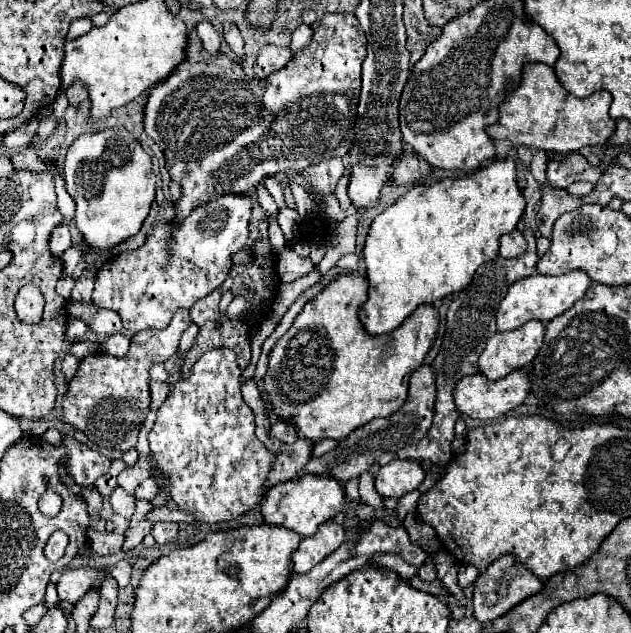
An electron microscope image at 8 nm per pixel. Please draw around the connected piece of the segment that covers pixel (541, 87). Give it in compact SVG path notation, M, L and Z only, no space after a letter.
M527 64L527 68L523 70L519 88L511 92L501 104L499 124L489 126L487 134L493 140L509 140L515 146L527 146L531 150L553 150L561 154L577 152L583 146L603 146L615 132L615 120L611 120L609 116L609 104L611 104L611 94L607 90L599 90L587 98L575 98L559 84L555 70L551 66Z

